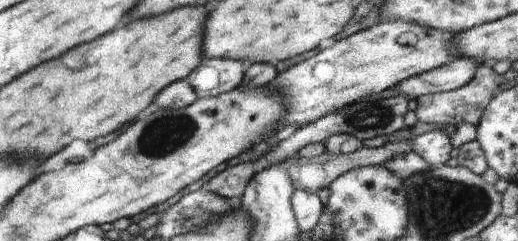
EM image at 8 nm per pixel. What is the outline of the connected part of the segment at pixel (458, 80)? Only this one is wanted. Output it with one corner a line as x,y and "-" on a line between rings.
456,57
454,61
445,63
432,71
401,81
398,87
409,100
417,100
420,96
438,92
449,92
465,86
475,76
479,65
479,62
471,58

